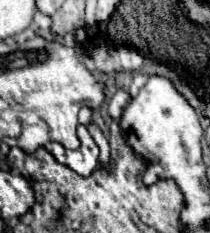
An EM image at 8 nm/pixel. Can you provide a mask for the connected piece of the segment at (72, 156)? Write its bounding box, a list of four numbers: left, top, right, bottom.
[50,125,98,177]

